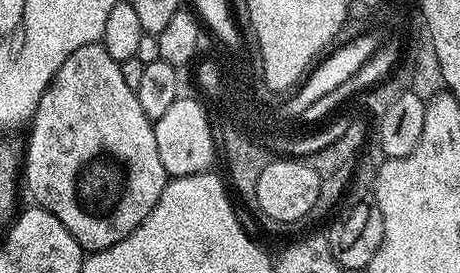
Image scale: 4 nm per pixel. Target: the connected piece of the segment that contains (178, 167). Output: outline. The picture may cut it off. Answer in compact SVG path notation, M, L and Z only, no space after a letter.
M177 97L175 104L171 104L171 108L167 108L167 112L163 116L156 118L153 122L155 148L159 148L159 160L163 163L165 173L170 179L212 171L215 166L215 160L213 164L213 157L216 159L219 154L219 142L215 137L214 125L208 110L200 101L197 103L195 99L185 97Z

